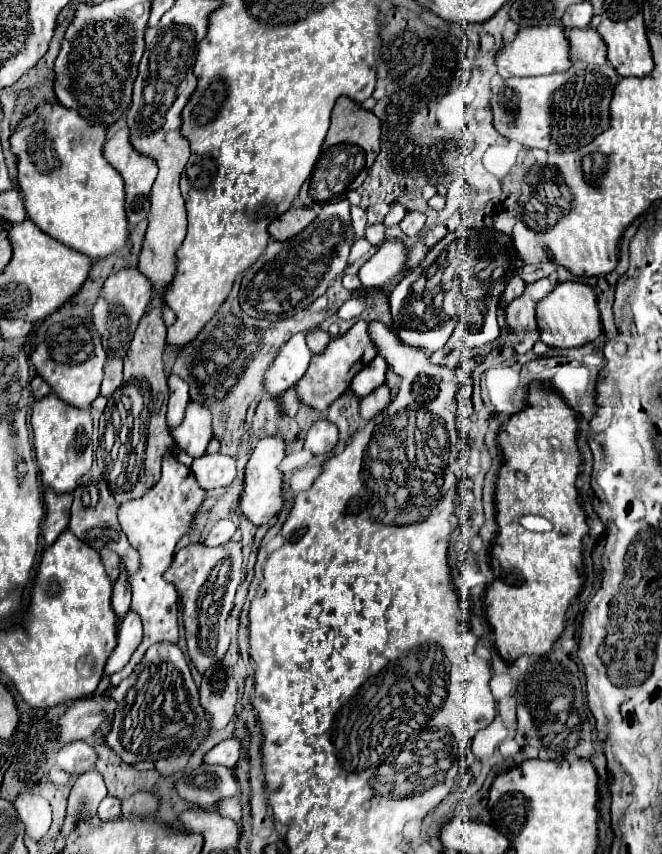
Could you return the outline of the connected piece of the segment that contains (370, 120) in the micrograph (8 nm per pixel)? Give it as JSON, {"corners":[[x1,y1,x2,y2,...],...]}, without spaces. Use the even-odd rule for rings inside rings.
{"corners":[[340,97,330,115,330,129,322,145,320,159,310,175,310,197,314,203,324,203,332,197,338,197,350,189,354,179,364,171,370,169,380,145,380,121,370,111,364,111,358,103,348,97]]}

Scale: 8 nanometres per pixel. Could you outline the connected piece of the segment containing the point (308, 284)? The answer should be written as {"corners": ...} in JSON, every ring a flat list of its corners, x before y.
{"corners":[[348,199,336,201,322,205,320,215,308,225,296,239,290,241,268,241,266,251,256,259,256,263,246,269,242,283,240,283,240,307,252,315,254,319,266,319,266,321,276,321,276,319,286,319,292,317,294,313,306,309,314,299,326,293,330,283,344,273,348,267,348,253,354,243,354,233,352,233,352,221,350,221,350,203]]}

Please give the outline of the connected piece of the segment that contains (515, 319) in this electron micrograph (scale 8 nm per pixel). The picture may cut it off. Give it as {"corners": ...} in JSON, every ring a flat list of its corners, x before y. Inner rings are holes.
{"corners":[[540,279,526,287,524,295,516,297,506,307,506,319,510,327,510,343,518,353,532,351,534,343,540,341,540,329,536,325,536,305,556,287,552,279]]}

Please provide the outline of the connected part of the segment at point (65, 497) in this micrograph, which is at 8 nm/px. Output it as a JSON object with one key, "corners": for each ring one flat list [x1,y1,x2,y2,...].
{"corners":[[44,491,44,503,46,503,46,519,42,525,42,535,46,545,52,545,62,531,68,529,70,521,70,507,72,507,72,495,70,493,54,493]]}

